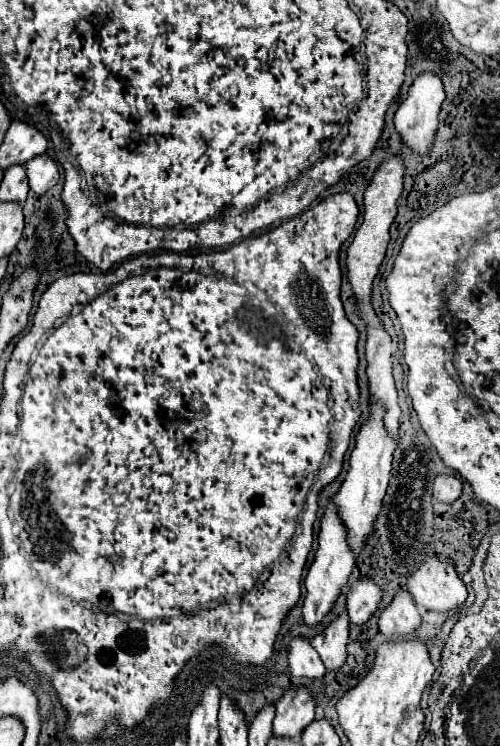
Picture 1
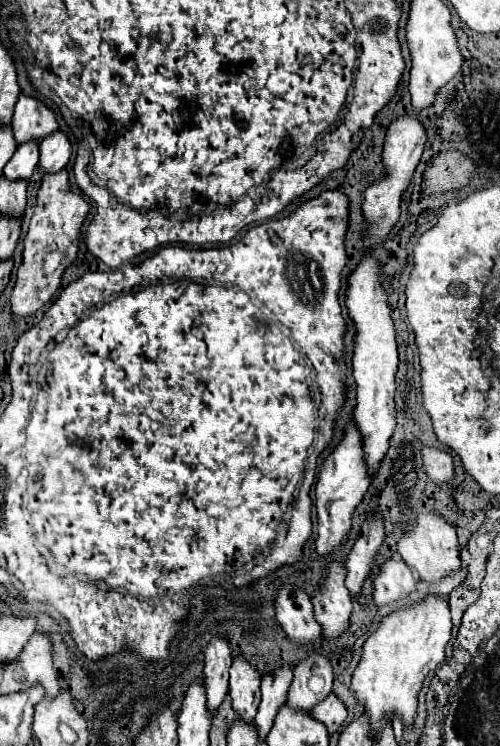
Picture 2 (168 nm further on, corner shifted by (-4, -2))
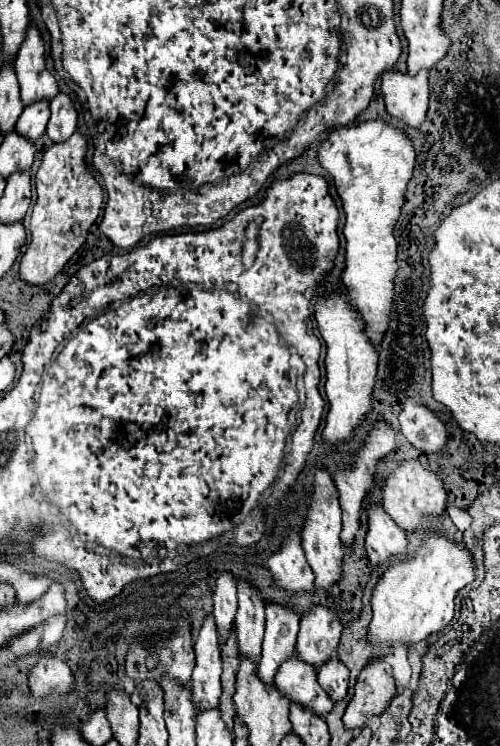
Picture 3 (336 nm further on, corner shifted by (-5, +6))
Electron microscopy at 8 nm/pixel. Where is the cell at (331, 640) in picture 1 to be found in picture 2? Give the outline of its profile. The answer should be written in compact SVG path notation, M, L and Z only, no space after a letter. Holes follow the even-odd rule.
M331 562L323 580L323 586L319 586L317 596L313 598L313 606L315 606L315 618L323 628L323 636L329 640L339 638L343 632L347 632L349 628L349 618L351 618L351 594L345 588L345 568L341 562Z

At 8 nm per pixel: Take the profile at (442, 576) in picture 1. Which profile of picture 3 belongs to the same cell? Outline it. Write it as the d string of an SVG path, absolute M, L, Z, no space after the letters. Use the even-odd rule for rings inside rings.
M416 458L402 460L396 464L396 468L382 482L382 494L382 506L394 518L394 522L406 532L424 528L430 522L432 514L442 514L446 508L446 490L442 480L432 470L424 468L422 462Z

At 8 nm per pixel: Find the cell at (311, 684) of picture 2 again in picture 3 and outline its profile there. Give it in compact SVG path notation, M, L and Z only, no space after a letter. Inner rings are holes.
M312 604L300 620L296 650L300 658L312 666L320 666L336 654L342 622L336 612L322 604Z

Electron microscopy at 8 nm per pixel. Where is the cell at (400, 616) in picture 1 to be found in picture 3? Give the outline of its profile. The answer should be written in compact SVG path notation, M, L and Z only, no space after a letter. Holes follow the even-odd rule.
M368 504L368 532L366 532L366 552L372 566L388 560L390 556L406 556L406 534L398 524L386 514L380 504Z

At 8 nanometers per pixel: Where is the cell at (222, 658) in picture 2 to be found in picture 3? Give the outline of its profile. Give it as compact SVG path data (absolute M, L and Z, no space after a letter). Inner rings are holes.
M222 572L216 580L216 588L212 594L214 600L214 620L218 626L218 634L220 634L220 644L226 642L234 616L236 616L236 584L234 584L234 576L230 572Z

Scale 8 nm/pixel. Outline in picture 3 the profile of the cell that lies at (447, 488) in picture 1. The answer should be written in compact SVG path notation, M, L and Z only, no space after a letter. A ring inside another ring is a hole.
M406 398L400 412L400 432L424 454L440 452L446 444L446 428L424 404Z

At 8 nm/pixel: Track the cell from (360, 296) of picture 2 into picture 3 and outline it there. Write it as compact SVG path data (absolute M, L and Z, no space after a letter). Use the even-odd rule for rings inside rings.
M366 120L332 130L326 140L318 144L318 162L330 172L346 214L344 286L354 308L358 308L360 316L366 318L366 334L376 346L380 346L390 320L394 274L398 270L396 240L392 232L416 164L414 144L400 128L386 124L384 120Z

